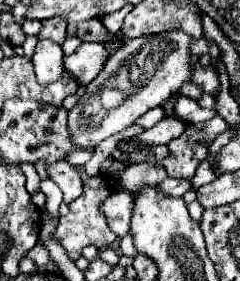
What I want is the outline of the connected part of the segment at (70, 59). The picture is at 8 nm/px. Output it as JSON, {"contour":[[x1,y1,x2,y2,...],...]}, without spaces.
{"contour":[[82,43,72,55,66,57,66,73,78,85,86,87,104,67,108,55,100,43]]}

